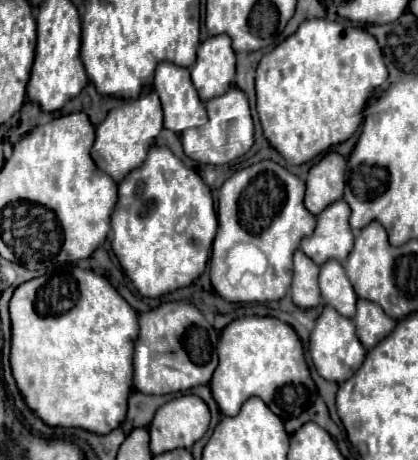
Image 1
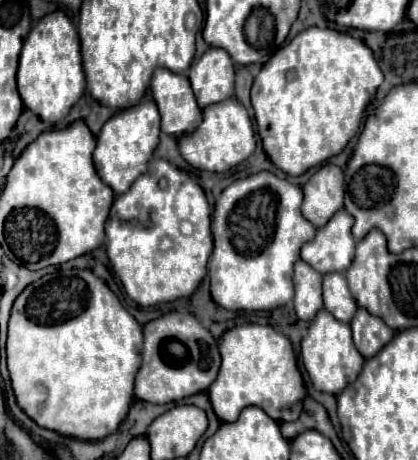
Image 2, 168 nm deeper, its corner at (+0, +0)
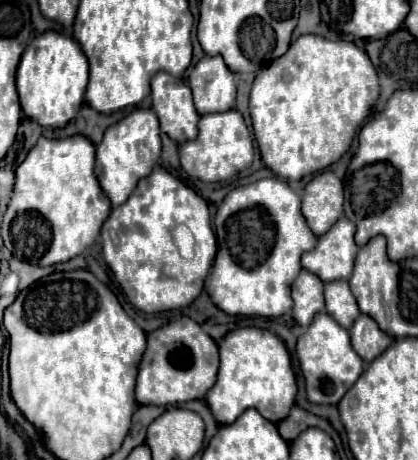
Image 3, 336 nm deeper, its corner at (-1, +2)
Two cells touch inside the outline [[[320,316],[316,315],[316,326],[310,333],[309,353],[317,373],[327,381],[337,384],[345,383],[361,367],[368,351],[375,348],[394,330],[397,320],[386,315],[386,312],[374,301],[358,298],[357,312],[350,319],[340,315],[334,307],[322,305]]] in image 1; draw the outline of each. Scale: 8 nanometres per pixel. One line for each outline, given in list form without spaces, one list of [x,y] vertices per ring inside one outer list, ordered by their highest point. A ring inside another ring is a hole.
[[[358,298],[357,312],[353,317],[358,339],[362,346],[371,350],[383,341],[394,330],[397,320],[386,315],[386,312],[374,301]]]
[[[322,305],[320,316],[316,315],[316,326],[310,333],[309,353],[317,373],[327,381],[345,383],[361,367],[368,351],[358,339],[353,319],[340,315],[334,307]]]

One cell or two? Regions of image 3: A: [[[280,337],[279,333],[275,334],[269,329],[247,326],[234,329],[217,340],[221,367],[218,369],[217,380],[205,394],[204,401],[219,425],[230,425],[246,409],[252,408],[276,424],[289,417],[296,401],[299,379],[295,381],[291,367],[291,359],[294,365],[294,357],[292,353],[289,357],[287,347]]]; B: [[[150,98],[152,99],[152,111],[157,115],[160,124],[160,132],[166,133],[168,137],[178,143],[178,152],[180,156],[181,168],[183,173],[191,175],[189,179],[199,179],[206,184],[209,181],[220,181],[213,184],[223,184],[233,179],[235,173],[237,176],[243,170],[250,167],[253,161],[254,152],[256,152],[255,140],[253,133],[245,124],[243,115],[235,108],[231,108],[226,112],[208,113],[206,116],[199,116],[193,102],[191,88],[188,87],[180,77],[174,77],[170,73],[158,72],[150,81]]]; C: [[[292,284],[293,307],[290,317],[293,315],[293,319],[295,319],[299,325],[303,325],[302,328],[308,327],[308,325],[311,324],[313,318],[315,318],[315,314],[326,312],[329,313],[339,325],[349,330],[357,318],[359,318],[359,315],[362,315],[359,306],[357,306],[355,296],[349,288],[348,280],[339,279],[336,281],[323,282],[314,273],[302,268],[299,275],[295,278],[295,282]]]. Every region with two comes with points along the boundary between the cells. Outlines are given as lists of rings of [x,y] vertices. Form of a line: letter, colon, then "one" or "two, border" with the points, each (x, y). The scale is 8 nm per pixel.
A: one
B: two, border (200, 116), (197, 122), (197, 135), (179, 145)
C: two, border (324, 282), (323, 299), (326, 311)

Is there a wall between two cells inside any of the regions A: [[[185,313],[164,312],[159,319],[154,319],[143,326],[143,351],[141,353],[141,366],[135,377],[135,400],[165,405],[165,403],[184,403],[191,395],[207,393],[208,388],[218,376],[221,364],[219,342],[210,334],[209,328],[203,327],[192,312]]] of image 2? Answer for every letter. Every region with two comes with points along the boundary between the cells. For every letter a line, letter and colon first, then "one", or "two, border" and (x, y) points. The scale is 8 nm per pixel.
A: one

